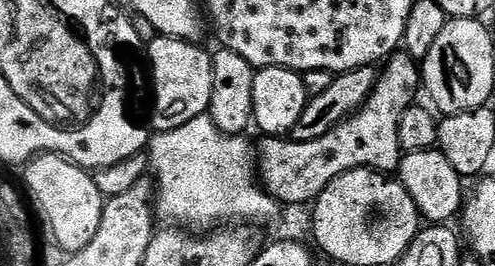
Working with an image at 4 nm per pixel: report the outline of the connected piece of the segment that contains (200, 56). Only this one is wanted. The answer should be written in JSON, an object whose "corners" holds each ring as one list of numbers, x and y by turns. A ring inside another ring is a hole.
{"corners":[[162,35,155,36,146,46,147,57,151,60,151,81,155,84,155,110,149,125,155,133,173,131,173,127,181,127,181,123,206,114,209,95,213,93,213,67,211,53,203,47,193,41]]}

